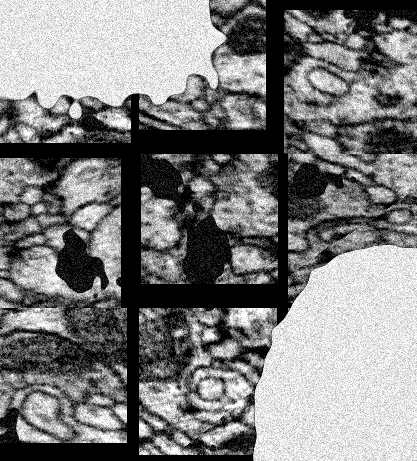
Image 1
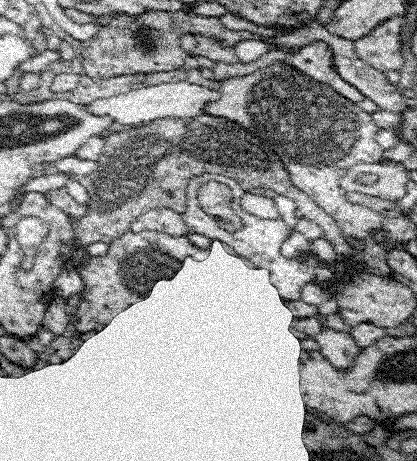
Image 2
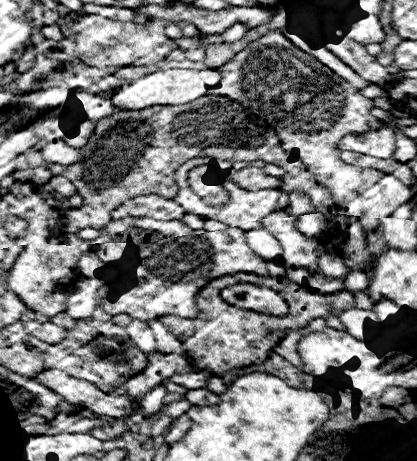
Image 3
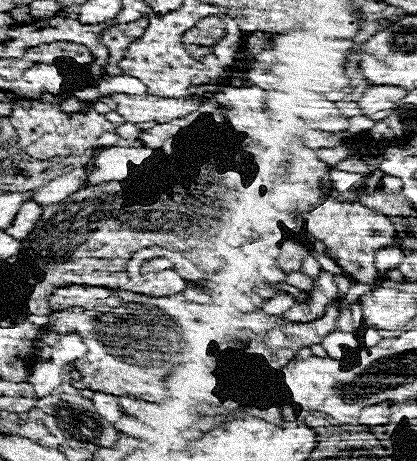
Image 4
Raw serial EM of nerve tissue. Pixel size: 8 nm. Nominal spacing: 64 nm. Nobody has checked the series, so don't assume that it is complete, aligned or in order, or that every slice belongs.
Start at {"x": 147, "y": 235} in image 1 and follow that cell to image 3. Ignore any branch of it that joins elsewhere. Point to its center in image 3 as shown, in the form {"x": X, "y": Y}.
{"x": 41, "y": 278}

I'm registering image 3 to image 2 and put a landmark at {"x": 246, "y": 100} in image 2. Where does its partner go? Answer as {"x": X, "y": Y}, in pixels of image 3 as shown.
{"x": 235, "y": 76}

